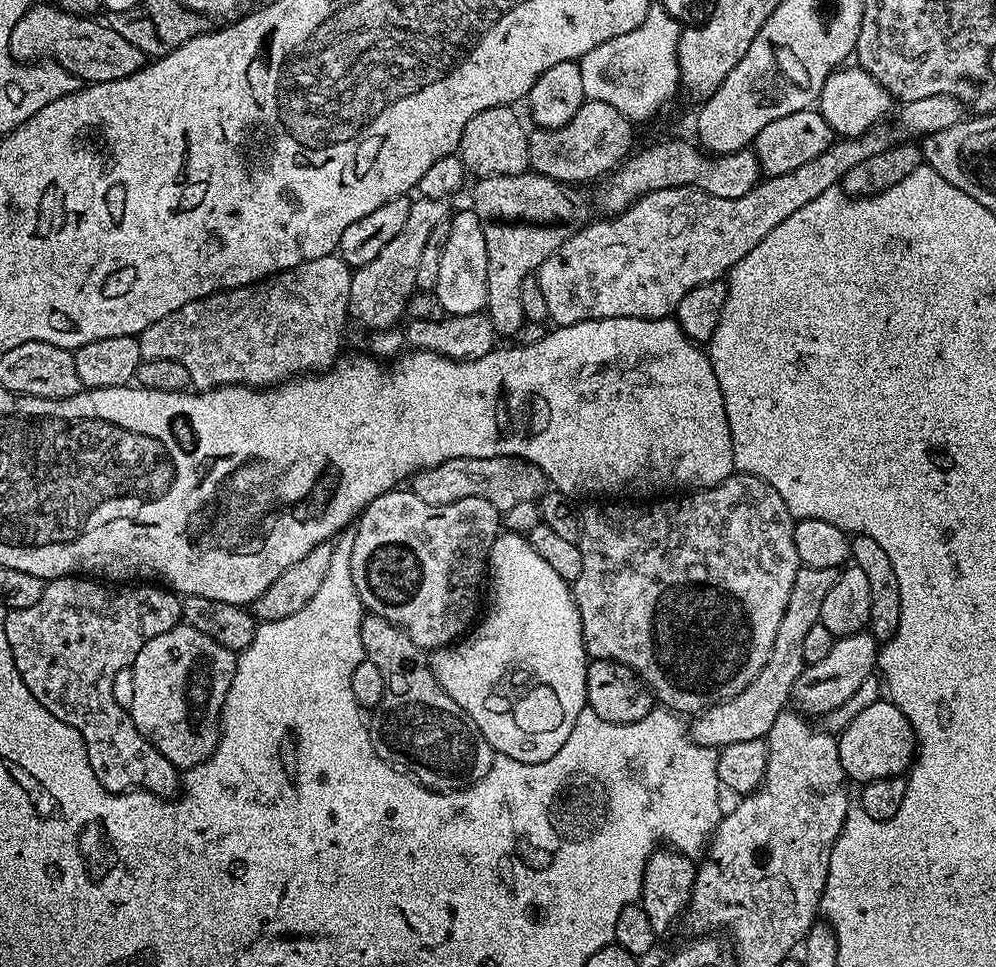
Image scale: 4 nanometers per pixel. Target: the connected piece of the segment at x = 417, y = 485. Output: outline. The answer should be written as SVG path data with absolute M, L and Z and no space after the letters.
M517 456L454 458L450 462L442 462L423 472L417 472L410 480L410 491L422 498L422 502L430 502L430 506L446 506L462 498L486 498L486 502L490 502L490 506L494 506L502 514L518 502L539 501L549 488L542 470L538 470L538 466L530 462L519 460Z

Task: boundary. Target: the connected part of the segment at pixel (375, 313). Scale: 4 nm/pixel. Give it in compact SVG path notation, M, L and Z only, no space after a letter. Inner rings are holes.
M423 198L412 200L410 214L406 218L406 223L402 225L402 231L371 262L366 262L366 266L353 271L350 294L348 295L348 311L351 319L356 319L364 328L388 330L397 323L395 320L400 315L402 317L405 315L408 300L417 291L418 261L422 258L422 249L426 246L426 238L430 238L430 230L434 230L434 226L438 226L438 222L449 219L450 207L448 208L448 206L450 206L448 200L426 200Z

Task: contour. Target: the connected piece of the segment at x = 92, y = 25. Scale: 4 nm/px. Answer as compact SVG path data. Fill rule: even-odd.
M37 2L29 12L14 26L10 34L10 48L15 59L21 62L40 62L52 60L58 66L74 74L77 81L97 84L98 82L114 82L118 78L126 78L143 68L146 57L138 46L130 46L118 30L100 24L96 18L84 14L69 12L55 3Z

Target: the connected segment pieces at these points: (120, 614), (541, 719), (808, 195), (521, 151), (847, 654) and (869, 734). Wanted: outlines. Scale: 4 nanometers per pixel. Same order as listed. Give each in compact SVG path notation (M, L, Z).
M73 574L47 581L42 590L42 598L38 598L38 602L34 602L34 606L26 606L26 610L11 609L5 616L8 617L3 617L2 622L6 626L6 642L10 642L10 654L14 658L14 666L18 666L18 674L22 674L22 682L26 682L30 694L34 694L34 698L38 698L38 702L42 702L42 706L46 706L46 710L50 710L50 714L54 714L54 718L62 718L62 722L66 722L66 726L74 726L74 730L78 730L78 734L82 734L82 738L86 742L90 766L94 766L94 774L103 788L107 792L143 790L165 798L175 797L182 788L181 773L140 733L138 726L134 726L131 711L118 706L118 702L114 702L114 674L118 674L118 670L123 668L131 668L132 663L138 658L138 650L142 650L142 646L146 646L146 642L150 642L150 638L158 638L158 634L166 634L166 630L181 623L181 597L164 586L109 586L99 579Z
M501 531L488 555L486 572L490 577L490 584L492 580L492 605L489 606L484 621L482 621L482 616L479 623L459 642L453 642L446 648L435 649L430 656L432 673L442 686L442 690L446 690L446 694L450 698L454 698L454 702L458 702L458 706L462 706L462 710L466 710L466 714L472 719L474 726L478 726L478 730L482 730L482 738L486 738L486 742L490 742L493 753L509 756L523 764L546 762L550 758L554 758L554 754L558 754L558 750L562 750L566 738L570 738L570 730L574 730L574 722L578 722L578 714L582 714L582 710L588 703L586 674L590 657L584 648L582 622L578 614L576 599L572 596L569 581L564 580L562 574L558 574L558 570L554 570L554 566L550 566L550 562L546 562L546 558L542 558L542 554L538 554L538 550L534 550L534 546L530 546L527 535Z
M946 94L905 100L899 108L900 116L893 115L879 130L833 139L831 146L822 150L818 158L810 158L806 166L798 166L798 170L790 170L790 174L761 179L754 190L750 190L750 194L742 194L742 198L718 198L697 188L654 190L636 200L626 211L604 218L608 220L589 222L569 240L562 242L562 246L558 246L558 250L554 250L554 254L550 254L550 258L546 258L535 273L542 298L546 298L548 320L559 326L602 318L663 320L671 317L678 302L682 302L694 286L727 277L732 267L742 262L742 258L746 258L746 254L750 254L750 250L754 250L754 246L758 246L758 242L762 242L762 238L766 238L778 222L786 222L794 210L802 210L802 206L806 206L806 202L814 202L818 194L826 194L826 190L837 187L844 176L858 166L858 162L874 154L882 154L882 150L890 150L895 144L916 142L925 136L938 134L938 130L957 124L966 112L965 105Z
M501 106L499 108L491 108L490 110L482 110L482 114L474 114L474 118L470 118L470 122L466 122L466 126L462 130L458 155L465 169L471 175L473 172L473 177L513 176L528 168L529 129L527 127L524 128L523 122L516 117L516 110L512 106Z
M865 630L839 637L834 650L830 650L830 654L826 654L826 658L821 658L819 662L807 665L798 682L794 682L792 694L795 707L804 714L832 712L842 707L867 682L868 675L874 672L877 664L878 641L871 632Z
M881 698L881 700L874 701L873 704L866 705L845 726L844 733L839 733L838 754L842 758L842 770L849 781L867 782L887 776L904 776L909 771L916 755L916 735L912 732L906 714L902 714L902 710L898 710L898 706L894 706L891 700Z

